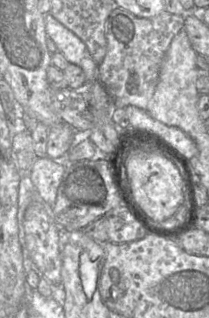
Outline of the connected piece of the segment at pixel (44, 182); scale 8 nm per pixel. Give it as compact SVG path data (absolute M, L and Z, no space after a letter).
M47 156L37 157L29 168L34 190L45 203L51 206L55 203L64 170L65 166Z

